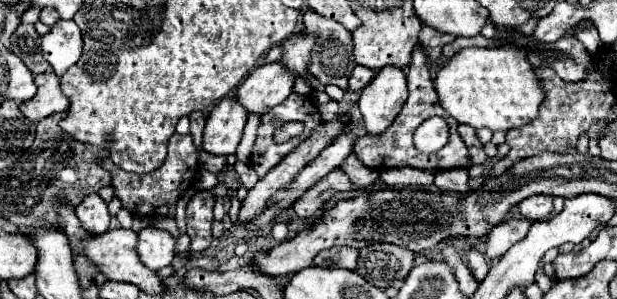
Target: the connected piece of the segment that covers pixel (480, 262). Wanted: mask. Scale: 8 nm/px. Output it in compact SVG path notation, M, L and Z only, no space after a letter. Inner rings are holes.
M469 249L465 255L467 255L467 259L469 259L469 269L471 269L475 281L481 283L481 281L485 279L487 271L489 271L489 261L485 259L483 253L479 253L479 251L475 251L475 249Z

